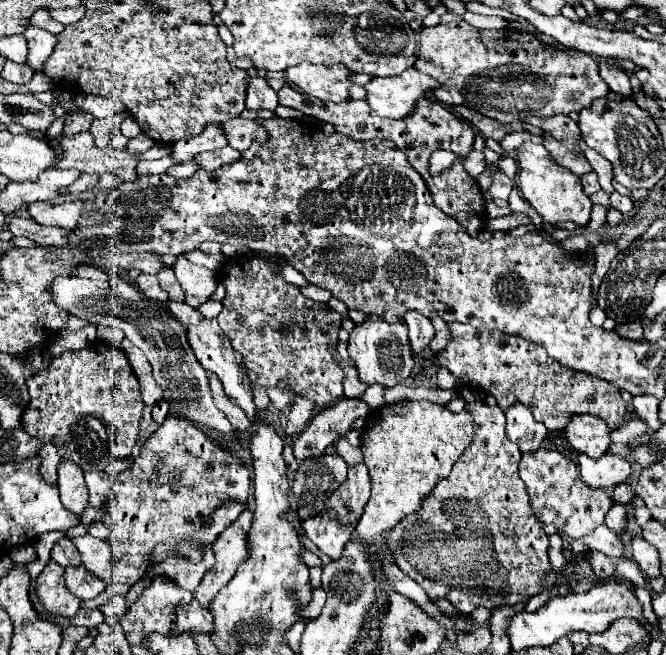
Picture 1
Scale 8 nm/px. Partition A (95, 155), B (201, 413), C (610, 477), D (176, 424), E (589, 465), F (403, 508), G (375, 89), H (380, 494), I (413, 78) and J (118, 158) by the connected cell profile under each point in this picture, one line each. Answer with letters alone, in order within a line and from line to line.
A J
B
C E
D
F H
G I

